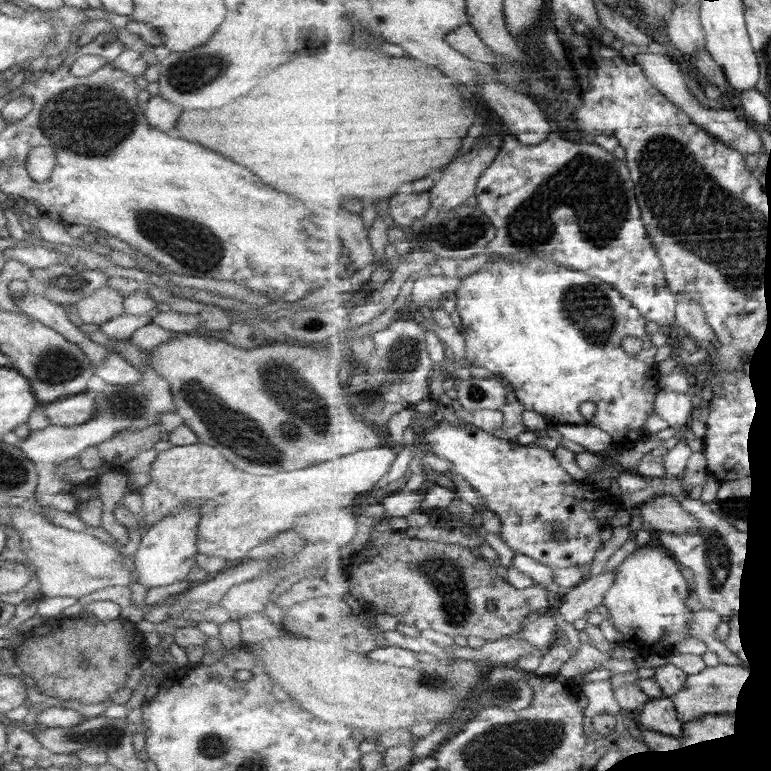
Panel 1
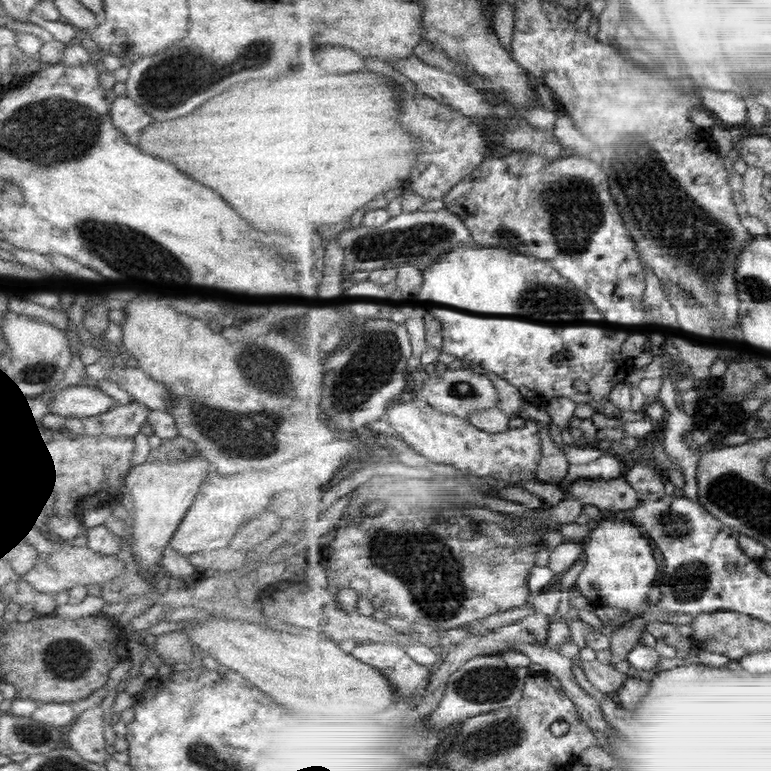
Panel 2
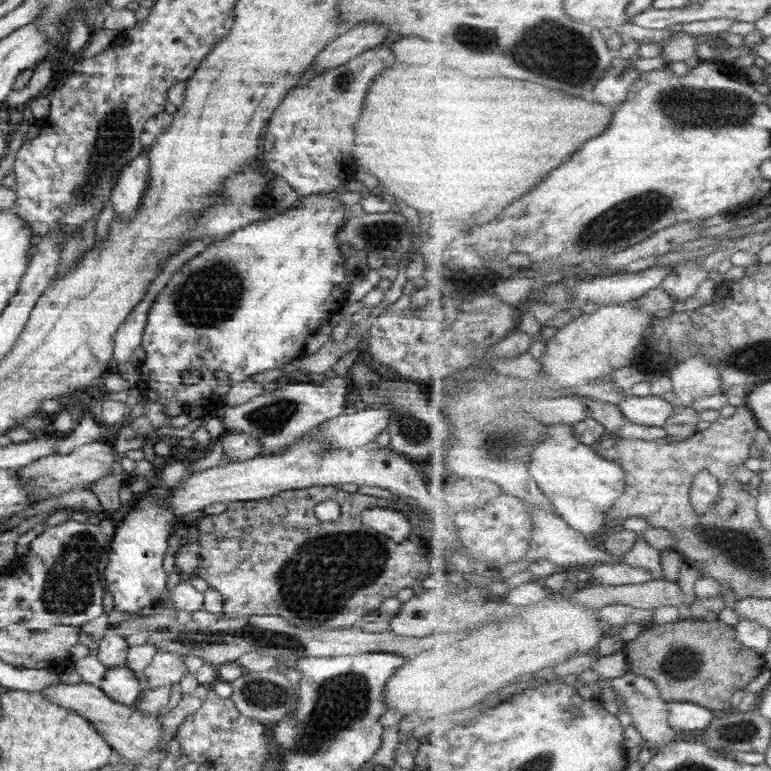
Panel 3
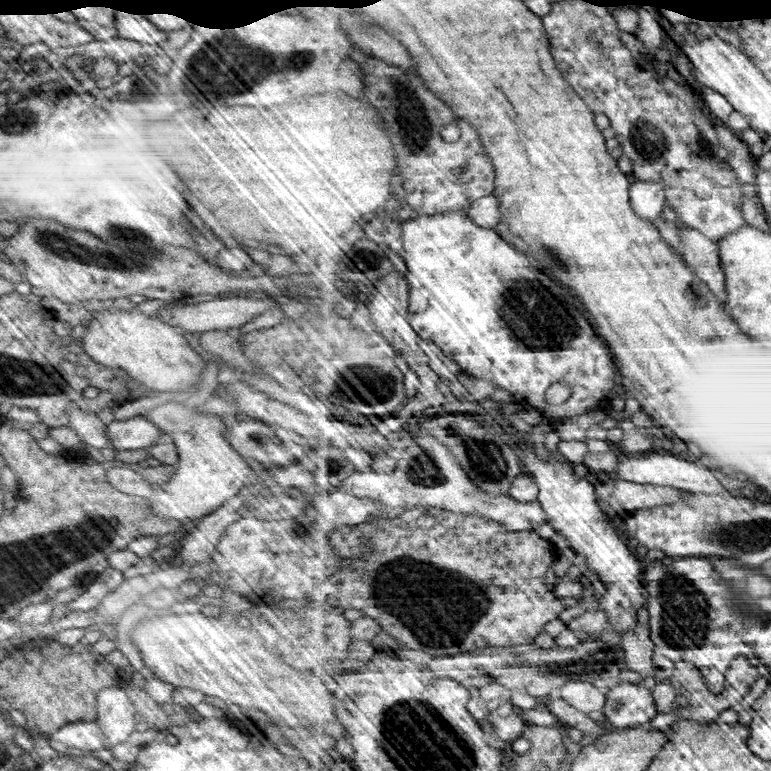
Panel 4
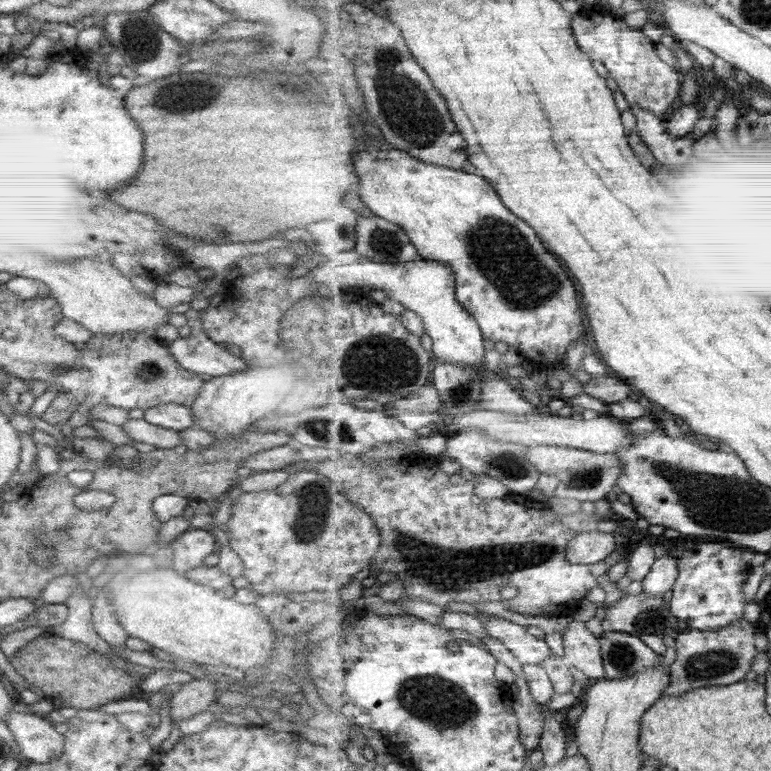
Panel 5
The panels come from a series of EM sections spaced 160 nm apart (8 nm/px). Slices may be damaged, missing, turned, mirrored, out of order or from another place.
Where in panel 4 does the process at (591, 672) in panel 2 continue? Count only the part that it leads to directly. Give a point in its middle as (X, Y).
(587, 697)

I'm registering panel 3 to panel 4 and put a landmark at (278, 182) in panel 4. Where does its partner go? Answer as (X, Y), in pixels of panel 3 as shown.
(487, 158)

